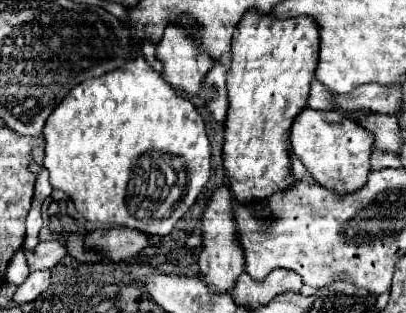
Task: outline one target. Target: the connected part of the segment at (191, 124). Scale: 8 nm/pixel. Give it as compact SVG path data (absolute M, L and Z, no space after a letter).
M144 57L76 85L46 121L44 139L44 167L50 171L50 185L64 191L86 221L130 227L148 235L168 235L210 177L210 141L204 119L190 101L178 97L162 81L162 75Z

